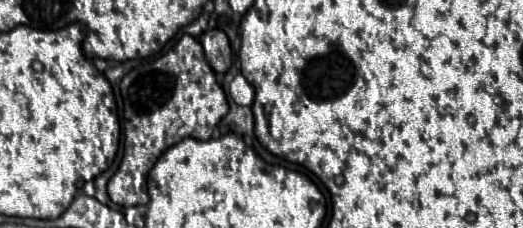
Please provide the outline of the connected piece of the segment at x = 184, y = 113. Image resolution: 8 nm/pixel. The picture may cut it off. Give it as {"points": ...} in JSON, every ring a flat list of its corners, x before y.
{"points":[[184,35,172,51,158,57,152,63,144,63,128,71,120,83,124,99,124,157,108,183,108,195,114,203,148,205,146,175,168,147,176,145,184,137,210,139,214,127,228,113,228,101,224,89,216,81,216,73,210,69,204,57,202,45]]}

